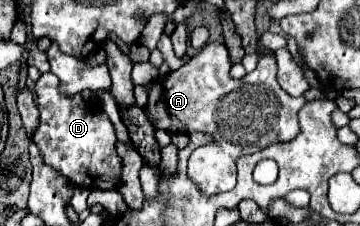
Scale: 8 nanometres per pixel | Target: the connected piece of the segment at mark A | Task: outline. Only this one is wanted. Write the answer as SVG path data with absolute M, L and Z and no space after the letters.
M207 44L203 50L199 50L185 66L171 72L169 76L155 80L149 90L149 102L145 106L145 114L151 120L155 128L163 128L165 132L207 132L215 140L209 146L201 146L191 154L188 160L188 176L199 186L205 194L217 194L232 190L236 185L237 169L236 160L243 154L259 152L261 148L273 144L273 142L289 142L299 134L299 120L297 112L305 106L305 98L293 98L287 96L287 92L279 86L275 74L277 64L275 58L269 54L259 56L259 64L253 72L249 72L241 80L233 80L230 76L232 67L228 49L223 44Z

